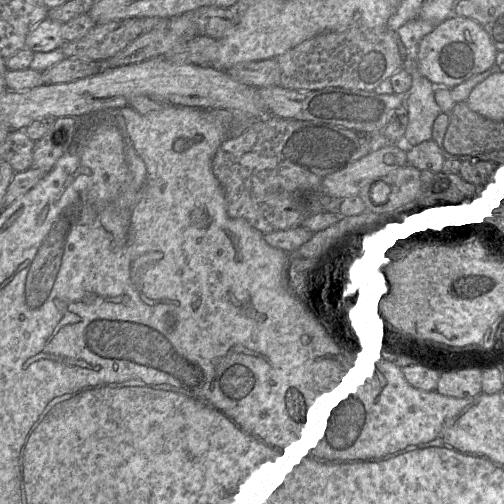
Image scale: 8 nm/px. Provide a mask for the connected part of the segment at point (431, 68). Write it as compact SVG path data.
M458 15L435 26L418 45L418 68L420 73L436 87L453 88L495 65L497 49L487 32L473 19Z

